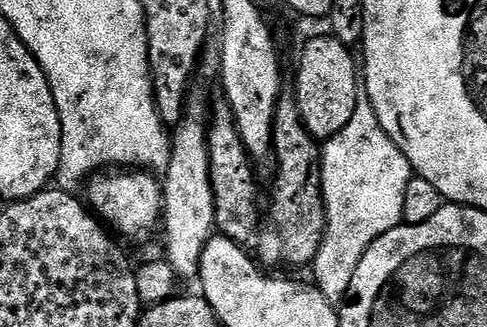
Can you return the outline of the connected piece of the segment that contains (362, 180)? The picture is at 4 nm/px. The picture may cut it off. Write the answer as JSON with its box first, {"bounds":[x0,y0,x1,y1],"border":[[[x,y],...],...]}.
{"bounds":[310,93,412,303],"border":[[[357,93],[350,124],[322,146],[320,182],[324,185],[326,228],[310,271],[316,277],[314,285],[326,300],[343,303],[348,297],[350,280],[354,280],[354,272],[370,244],[404,222],[402,204],[406,201],[406,184],[410,184],[412,177],[412,165],[382,128],[367,93]]]}

